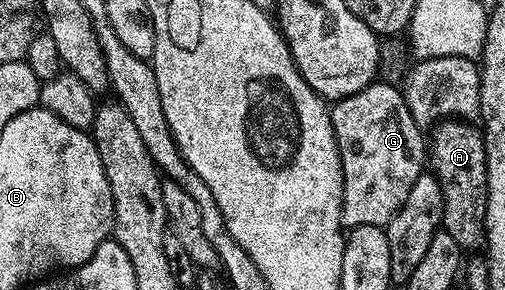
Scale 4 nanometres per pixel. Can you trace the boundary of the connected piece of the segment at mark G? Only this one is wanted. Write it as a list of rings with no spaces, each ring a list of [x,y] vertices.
[[[374,80],[370,86],[355,92],[346,98],[336,99],[332,107],[333,135],[337,138],[337,147],[341,153],[341,167],[345,177],[345,195],[341,220],[346,227],[379,226],[386,227],[399,212],[411,184],[423,173],[427,162],[427,138],[417,127],[411,112],[405,103],[404,93],[382,80]]]

